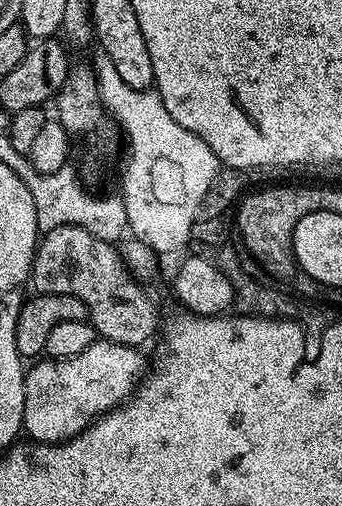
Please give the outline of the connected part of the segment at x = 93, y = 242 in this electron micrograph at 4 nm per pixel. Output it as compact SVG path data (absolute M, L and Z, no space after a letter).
M59 226L53 230L47 231L39 239L38 245L36 247L36 258L32 261L32 277L30 279L31 285L34 288L36 294L61 294L62 296L78 296L78 300L82 300L82 304L86 304L88 309L87 321L92 323L94 329L96 329L97 335L105 342L113 342L114 344L122 344L123 346L135 346L137 348L144 348L144 345L151 340L152 337L157 337L158 327L161 325L160 314L156 311L156 302L143 290L141 283L137 281L131 270L128 269L124 264L124 259L122 257L121 251L117 249L113 243L110 243L103 238L103 236L98 234L93 234L92 231L87 230L85 226Z

